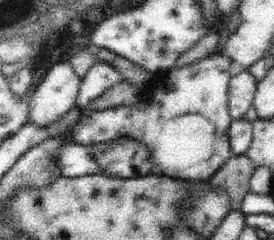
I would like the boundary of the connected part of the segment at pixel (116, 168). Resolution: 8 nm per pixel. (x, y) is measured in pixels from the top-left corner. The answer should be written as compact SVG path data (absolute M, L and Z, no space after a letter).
M114 137L110 141L92 145L92 155L96 163L106 171L106 175L116 175L122 179L138 179L154 173L154 161L146 145L132 137Z

